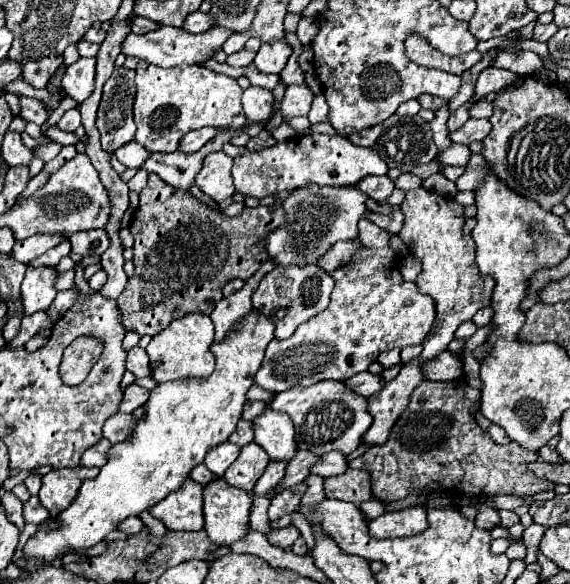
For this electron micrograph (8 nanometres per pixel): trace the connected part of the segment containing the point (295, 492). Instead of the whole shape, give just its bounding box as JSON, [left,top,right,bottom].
[268,483,306,519]

